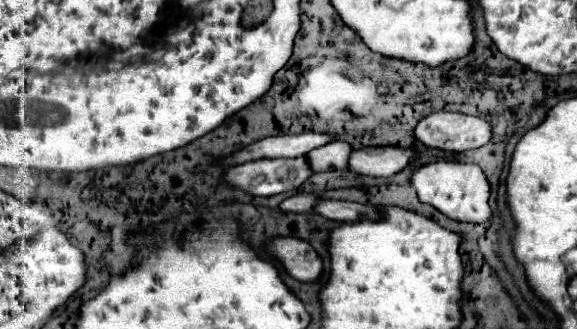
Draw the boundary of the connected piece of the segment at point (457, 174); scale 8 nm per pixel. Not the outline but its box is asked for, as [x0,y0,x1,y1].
[410,161,492,223]

